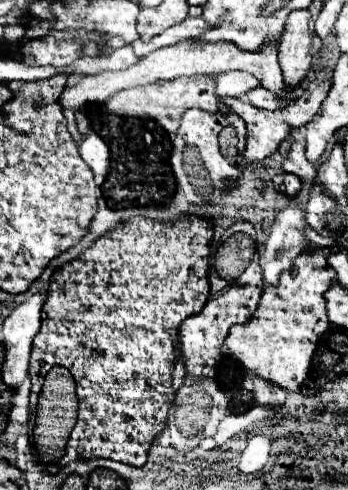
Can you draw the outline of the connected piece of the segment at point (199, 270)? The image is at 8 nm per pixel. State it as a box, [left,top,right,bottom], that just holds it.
[29,216,213,466]

